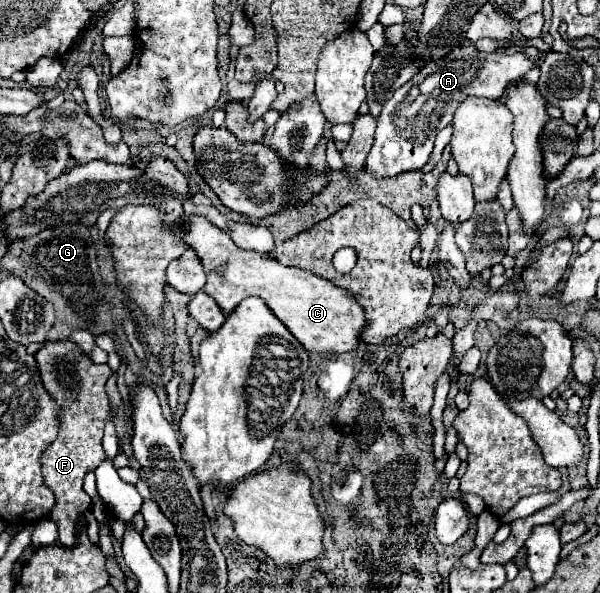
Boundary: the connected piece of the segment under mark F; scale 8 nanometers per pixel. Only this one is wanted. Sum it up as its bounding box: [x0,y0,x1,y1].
[35,339,111,547]

